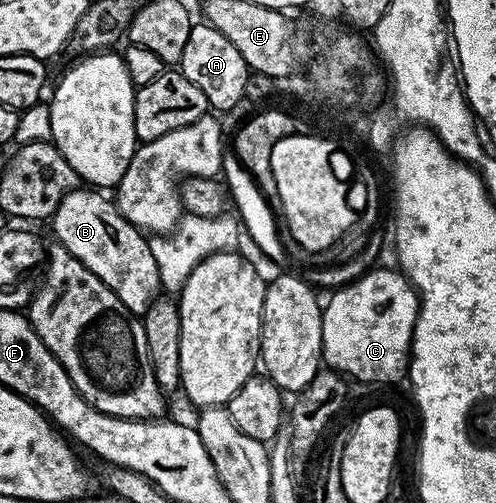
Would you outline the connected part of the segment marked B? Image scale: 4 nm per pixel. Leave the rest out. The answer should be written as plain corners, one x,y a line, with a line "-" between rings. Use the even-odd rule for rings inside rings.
76,188
66,193
49,219
55,240
101,279
131,314
141,316
160,293
159,273
150,241
129,224
118,206
93,188

